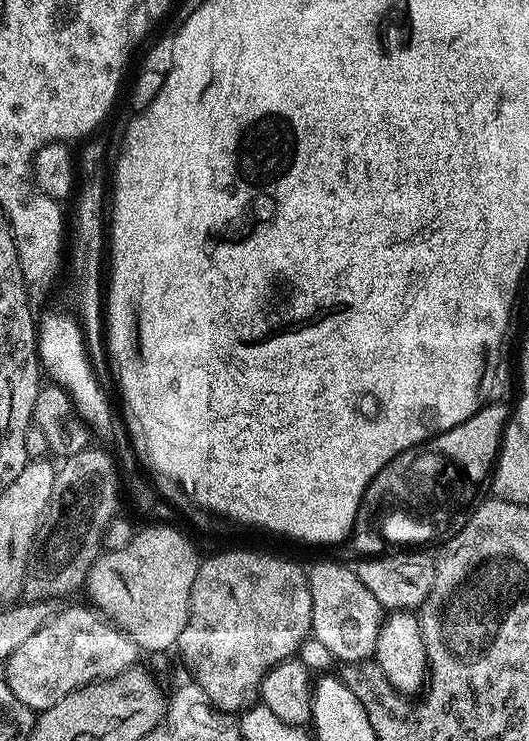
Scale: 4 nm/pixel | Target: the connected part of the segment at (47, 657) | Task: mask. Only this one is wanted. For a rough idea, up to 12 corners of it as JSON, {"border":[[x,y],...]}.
{"border":[[95,607],[61,611],[6,661],[39,714],[137,663]]}

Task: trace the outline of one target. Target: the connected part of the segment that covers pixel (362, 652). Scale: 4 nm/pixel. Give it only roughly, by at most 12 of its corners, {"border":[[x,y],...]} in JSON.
{"border":[[351,567],[307,569],[312,630],[340,662],[376,651],[385,609]]}

